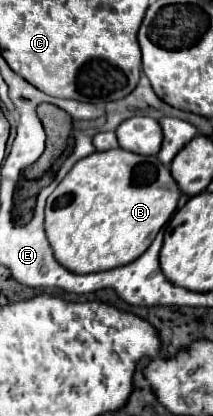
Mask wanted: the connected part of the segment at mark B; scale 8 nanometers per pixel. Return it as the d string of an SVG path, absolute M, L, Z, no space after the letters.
M126 149L94 151L92 155L80 159L68 175L60 181L46 203L46 235L54 249L60 265L72 273L96 273L108 271L140 257L148 245L154 241L158 231L176 211L180 197L180 187L170 175L170 167L160 163L158 157L144 157L130 153Z

